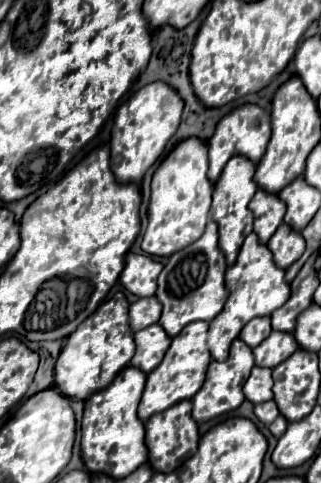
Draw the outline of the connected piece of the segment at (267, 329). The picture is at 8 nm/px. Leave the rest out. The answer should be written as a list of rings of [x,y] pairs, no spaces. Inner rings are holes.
[[[261,316],[261,318],[253,318],[251,322],[247,322],[245,328],[241,330],[239,338],[241,338],[243,342],[247,342],[247,346],[255,348],[255,346],[259,346],[269,334],[271,334],[271,318],[269,318],[269,316]]]

